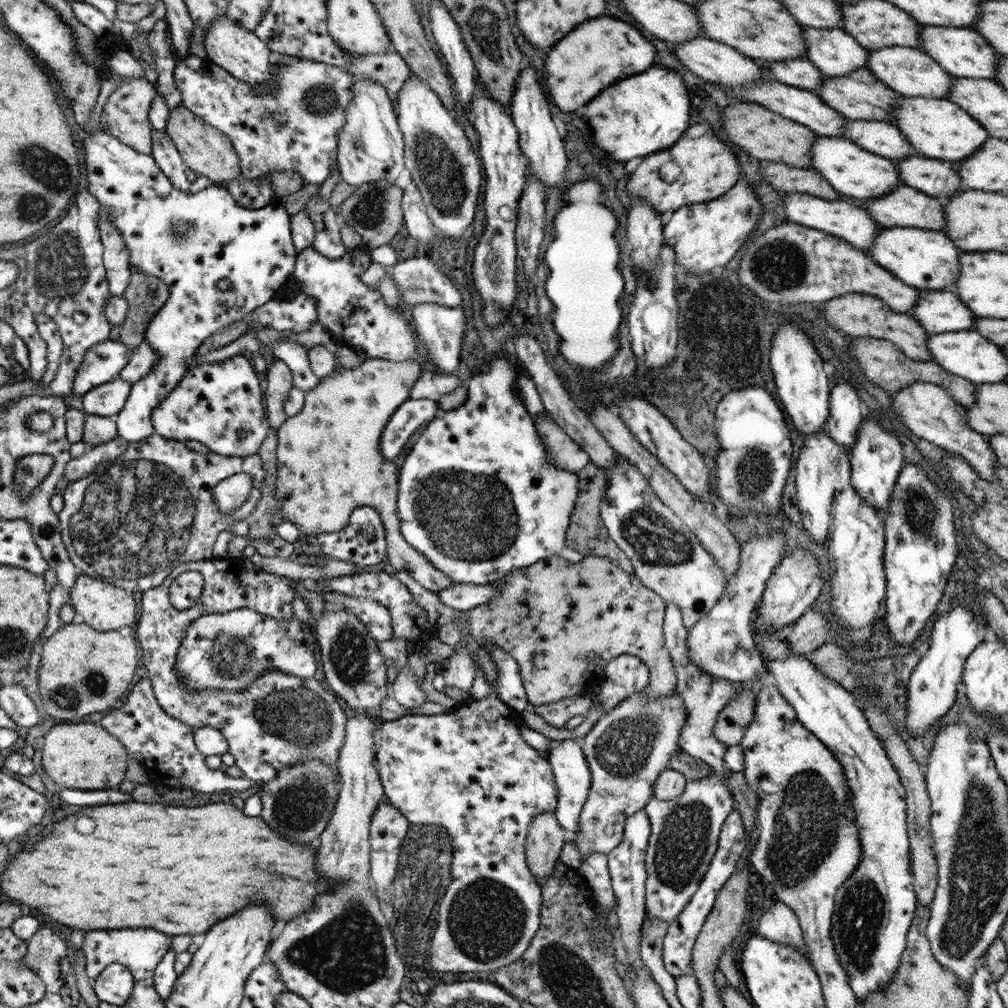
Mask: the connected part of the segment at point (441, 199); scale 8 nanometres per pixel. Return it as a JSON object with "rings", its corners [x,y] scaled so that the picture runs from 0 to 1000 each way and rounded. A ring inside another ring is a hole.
{"rings":[[[409,73],[403,84],[396,91],[393,103],[394,118],[402,138],[402,166],[407,170],[408,178],[418,190],[423,212],[429,217],[434,228],[444,236],[456,236],[460,228],[466,224],[472,214],[472,204],[477,200],[480,187],[480,173],[476,155],[470,148],[470,139],[464,139],[452,123],[452,119],[444,113],[444,107],[438,105],[438,96],[434,94],[426,82]]]}

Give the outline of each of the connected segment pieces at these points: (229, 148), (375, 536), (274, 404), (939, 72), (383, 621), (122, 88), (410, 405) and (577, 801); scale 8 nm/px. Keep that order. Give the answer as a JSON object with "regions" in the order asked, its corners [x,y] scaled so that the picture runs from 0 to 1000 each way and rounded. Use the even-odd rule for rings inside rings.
{"regions":[[[[183,105],[168,111],[164,130],[176,145],[184,164],[194,174],[205,175],[214,183],[224,184],[239,173],[239,158],[231,145],[227,134],[223,134],[216,126],[200,121],[195,114]]],[[[356,502],[351,505],[346,522],[335,529],[315,530],[311,536],[317,540],[320,550],[357,562],[373,561],[375,563],[385,553],[385,536],[382,535],[382,522],[378,509],[368,502]]],[[[273,356],[264,368],[264,405],[267,407],[268,423],[275,426],[284,416],[283,397],[292,383],[291,371],[287,363],[278,356]]],[[[880,47],[863,50],[860,56],[860,68],[880,83],[885,89],[896,95],[915,95],[916,97],[940,98],[943,93],[944,75],[939,72],[922,54],[916,50],[900,47]]],[[[319,586],[320,594],[325,602],[343,604],[353,610],[366,624],[366,629],[377,637],[387,635],[390,631],[390,616],[385,603],[369,592],[349,593],[339,588]]],[[[122,76],[117,86],[109,93],[105,103],[103,103],[99,119],[100,127],[120,138],[127,145],[133,146],[133,149],[141,153],[151,153],[151,131],[153,127],[150,125],[148,112],[155,92],[153,83],[144,77]]],[[[406,396],[398,402],[387,414],[386,421],[379,430],[377,440],[379,452],[385,458],[389,458],[399,448],[405,435],[434,414],[436,404],[435,398],[427,396]]],[[[572,733],[555,735],[548,740],[544,750],[551,779],[553,780],[553,799],[549,804],[550,810],[556,819],[566,828],[574,823],[576,804],[586,779],[585,760],[583,755],[581,755],[576,739],[576,734]]]]}

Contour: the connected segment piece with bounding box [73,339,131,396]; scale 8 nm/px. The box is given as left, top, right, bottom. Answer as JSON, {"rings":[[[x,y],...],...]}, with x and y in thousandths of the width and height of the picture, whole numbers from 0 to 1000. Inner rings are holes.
{"rings":[[[109,336],[93,342],[85,351],[77,367],[75,377],[73,377],[73,391],[81,393],[94,383],[117,374],[119,368],[127,361],[129,351],[129,347],[119,338]]]}

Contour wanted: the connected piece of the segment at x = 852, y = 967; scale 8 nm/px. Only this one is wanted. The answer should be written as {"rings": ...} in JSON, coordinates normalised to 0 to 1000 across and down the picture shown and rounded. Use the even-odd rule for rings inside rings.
{"rings":[[[758,626],[751,631],[760,647],[759,661],[766,673],[765,677],[790,705],[795,718],[817,736],[835,757],[840,778],[844,782],[844,800],[848,804],[848,817],[852,821],[850,824],[856,842],[851,861],[831,880],[828,887],[823,931],[827,933],[831,954],[842,968],[843,980],[850,994],[859,994],[859,990],[863,990],[865,986],[877,984],[887,965],[891,963],[893,950],[899,941],[901,924],[912,895],[904,866],[898,782],[892,773],[891,765],[875,742],[872,731],[863,723],[851,691],[840,684],[838,678],[830,678],[827,674],[817,671],[802,650],[789,648],[775,626]]]}

